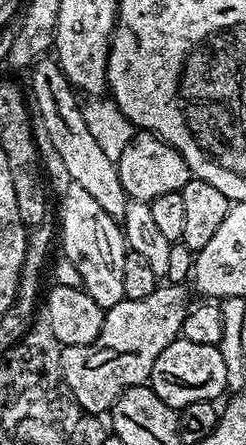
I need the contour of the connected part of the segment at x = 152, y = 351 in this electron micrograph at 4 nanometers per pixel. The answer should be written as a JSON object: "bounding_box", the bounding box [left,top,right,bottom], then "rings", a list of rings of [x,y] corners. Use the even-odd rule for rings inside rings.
{"bounding_box":[63,283,189,414],"rings":[[[163,283],[153,295],[145,295],[145,299],[125,299],[104,312],[101,331],[93,343],[63,346],[63,382],[84,412],[106,414],[126,389],[144,384],[150,378],[157,355],[183,332],[183,320],[189,308],[185,290],[183,285]]]}

